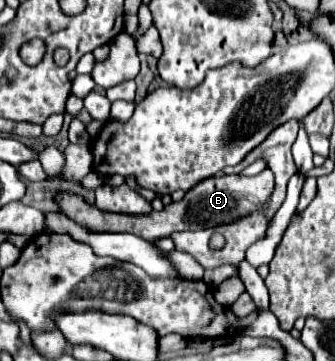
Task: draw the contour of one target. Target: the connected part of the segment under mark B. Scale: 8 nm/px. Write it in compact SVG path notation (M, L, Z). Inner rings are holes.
M263 170L257 176L215 176L209 180L199 182L199 186L191 188L181 202L171 202L161 212L151 212L147 216L129 216L129 214L107 214L103 210L97 210L97 206L87 204L81 196L73 194L59 194L57 202L61 204L61 210L65 214L71 214L75 222L83 222L83 226L91 226L91 230L103 230L103 232L131 232L135 236L141 236L147 242L155 242L159 238L167 238L173 232L183 230L201 230L211 226L221 226L227 222L233 222L235 218L243 218L243 214L249 214L251 210L259 210L263 202L267 200L267 194L273 190L273 174L269 170Z

